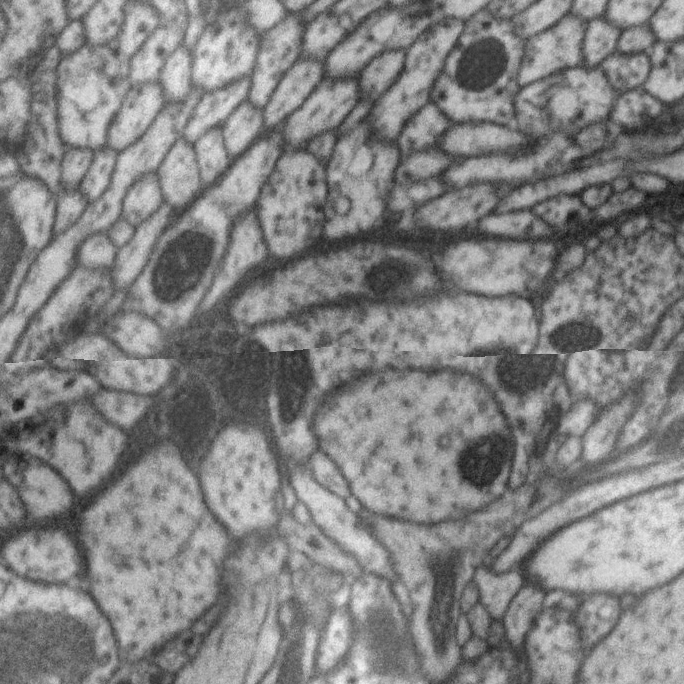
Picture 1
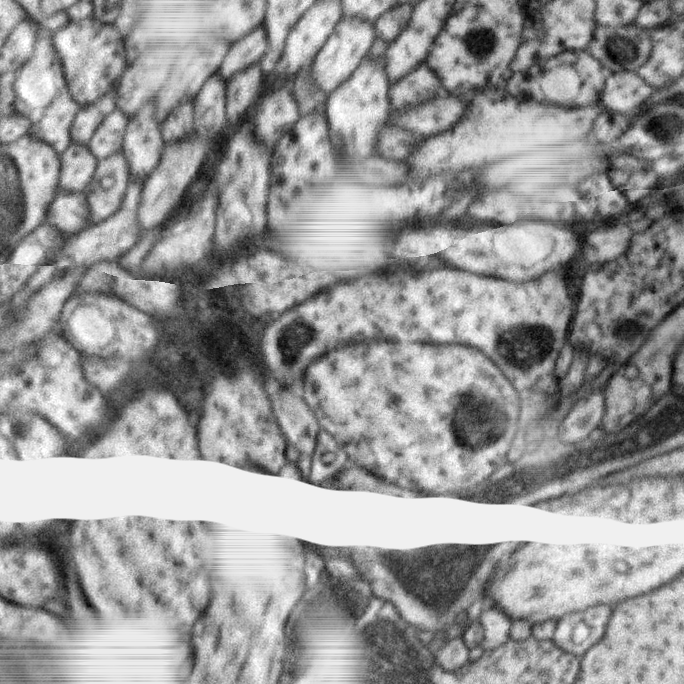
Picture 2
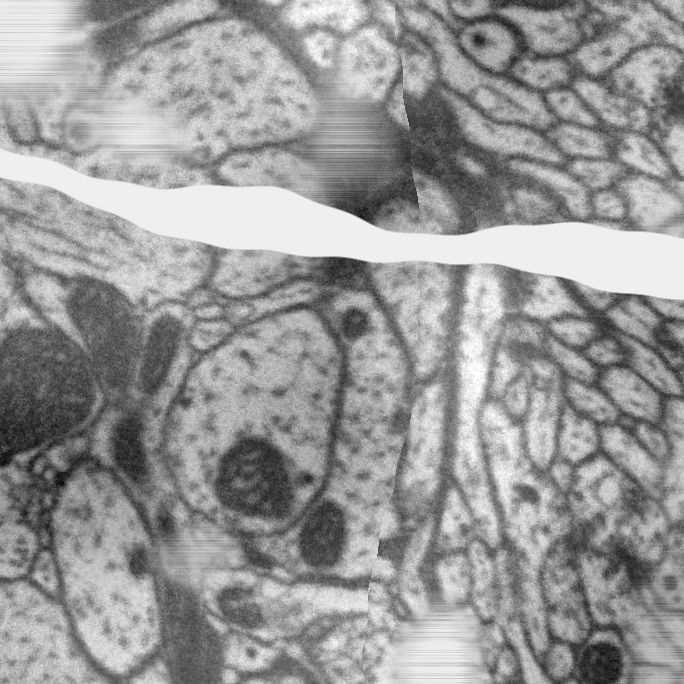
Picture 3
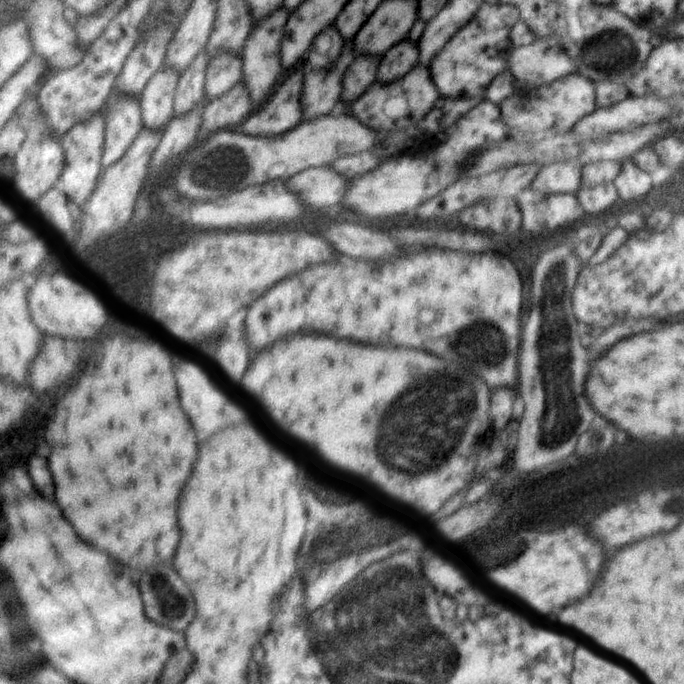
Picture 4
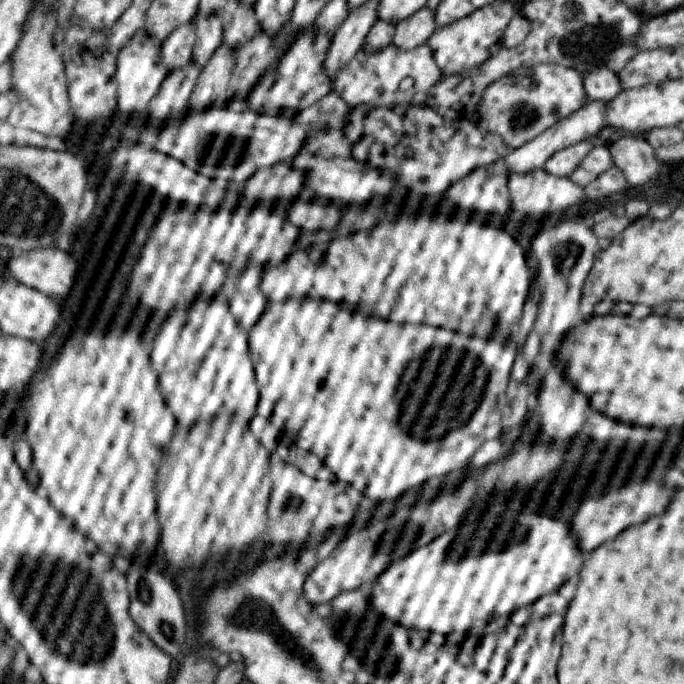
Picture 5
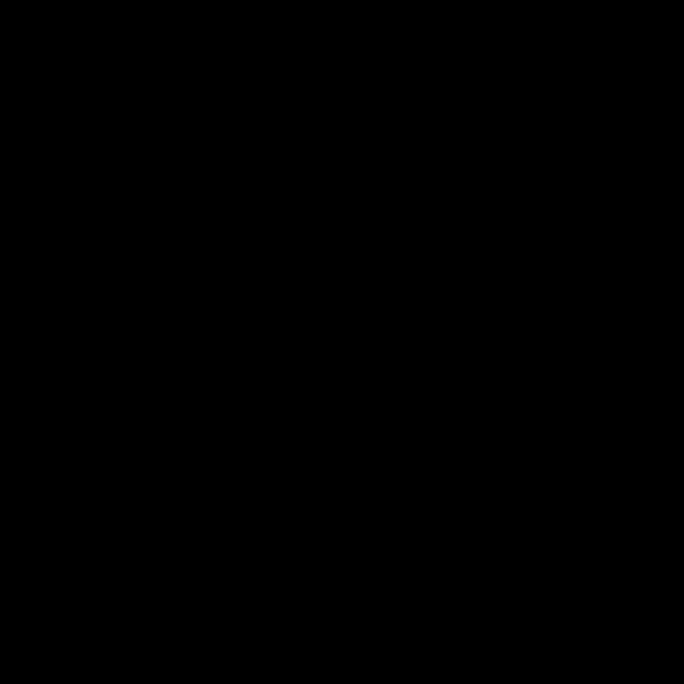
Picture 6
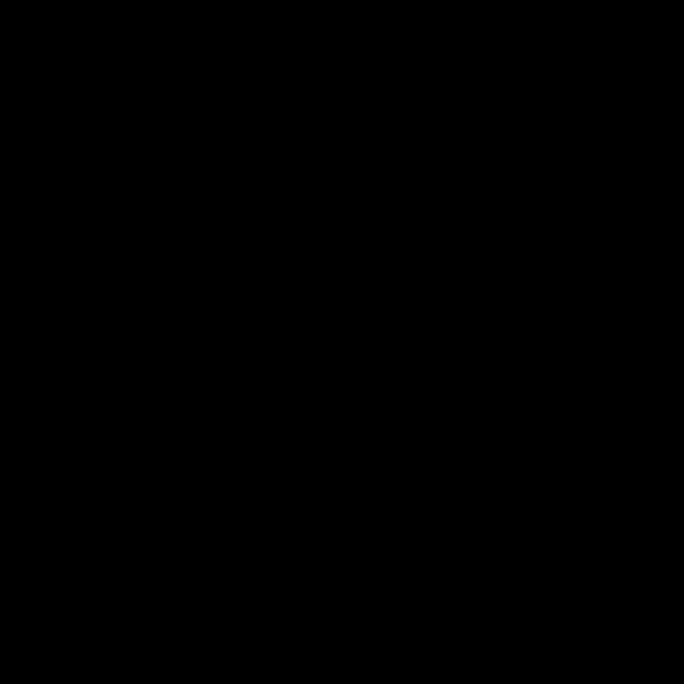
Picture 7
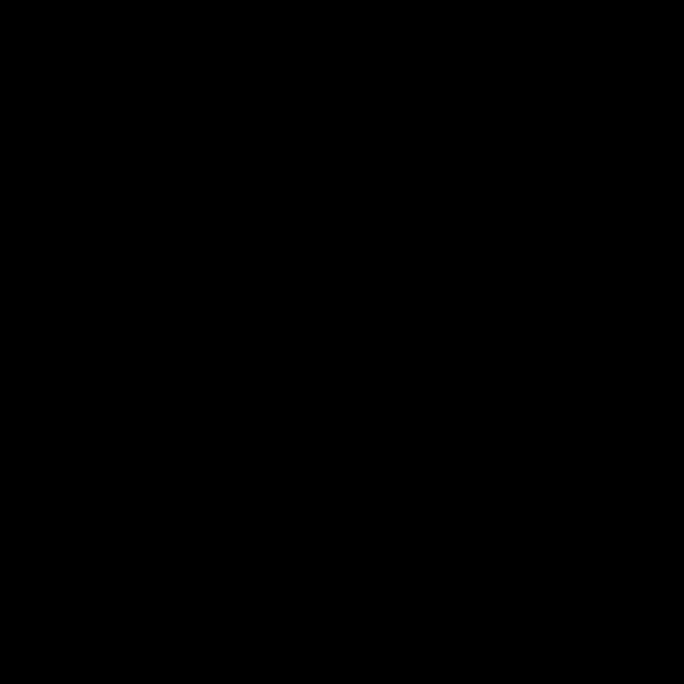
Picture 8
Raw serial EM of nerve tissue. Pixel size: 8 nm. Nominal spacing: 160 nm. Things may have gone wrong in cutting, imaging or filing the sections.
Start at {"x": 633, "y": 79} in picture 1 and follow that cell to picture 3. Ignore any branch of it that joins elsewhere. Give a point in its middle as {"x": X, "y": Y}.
{"x": 603, "y": 664}

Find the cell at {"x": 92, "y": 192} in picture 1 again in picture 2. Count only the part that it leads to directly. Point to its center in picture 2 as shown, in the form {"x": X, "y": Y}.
{"x": 109, "y": 138}

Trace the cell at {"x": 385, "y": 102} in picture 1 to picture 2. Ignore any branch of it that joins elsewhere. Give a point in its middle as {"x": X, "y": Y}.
{"x": 429, "y": 17}

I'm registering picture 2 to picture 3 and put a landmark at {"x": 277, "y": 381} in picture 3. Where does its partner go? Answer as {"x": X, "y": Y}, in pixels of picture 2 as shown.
{"x": 370, "y": 387}

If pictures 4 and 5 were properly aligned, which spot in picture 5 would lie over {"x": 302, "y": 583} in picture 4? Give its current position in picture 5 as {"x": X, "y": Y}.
{"x": 285, "y": 605}

